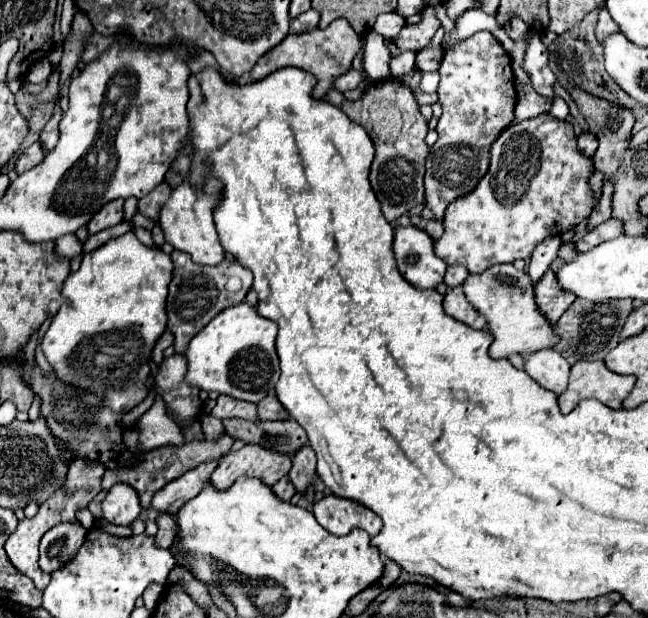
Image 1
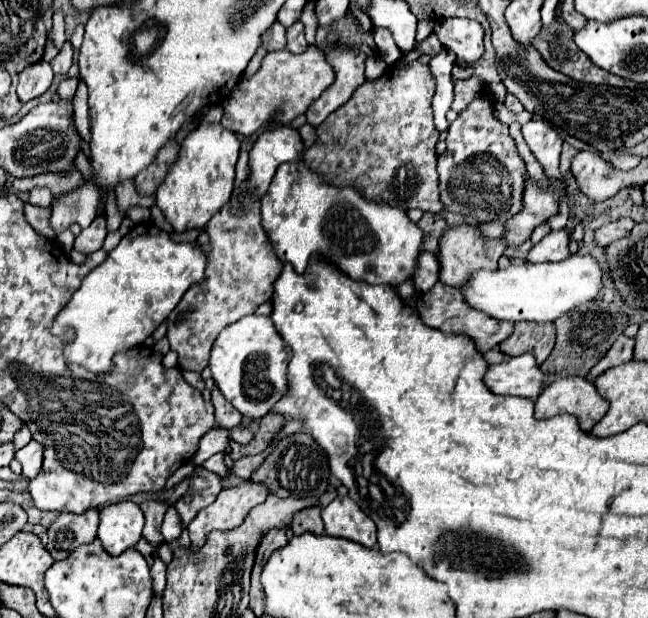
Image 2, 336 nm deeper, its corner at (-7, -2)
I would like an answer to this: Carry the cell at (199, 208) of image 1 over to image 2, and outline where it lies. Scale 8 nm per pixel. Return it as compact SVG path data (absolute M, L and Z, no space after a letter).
M201 124L193 130L181 144L179 162L171 168L165 182L157 190L155 204L165 214L167 222L175 232L185 232L193 228L205 228L215 212L219 212L231 198L235 164L239 158L239 140L235 132L219 124Z

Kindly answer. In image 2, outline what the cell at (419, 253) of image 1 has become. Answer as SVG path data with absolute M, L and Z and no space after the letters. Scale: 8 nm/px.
M285 162L277 168L267 194L261 198L261 216L263 216L263 228L267 230L277 256L283 262L293 264L293 268L299 274L305 272L309 256L313 252L319 252L355 280L365 280L369 284L399 286L415 276L417 260L423 252L423 230L407 218L405 210L375 202L363 202L363 198L359 198L355 190L335 188L323 182L303 162L293 162L293 164Z

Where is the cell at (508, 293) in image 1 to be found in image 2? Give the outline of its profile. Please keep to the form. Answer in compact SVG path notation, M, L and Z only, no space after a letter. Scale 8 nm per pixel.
M459 224L453 228L447 228L447 234L443 236L441 242L441 252L439 252L439 262L443 266L443 274L441 274L441 282L455 286L455 288L463 288L469 284L469 278L475 274L475 270L487 268L487 270L495 270L497 268L497 260L499 256L505 252L507 244L503 239L483 238L475 228Z

